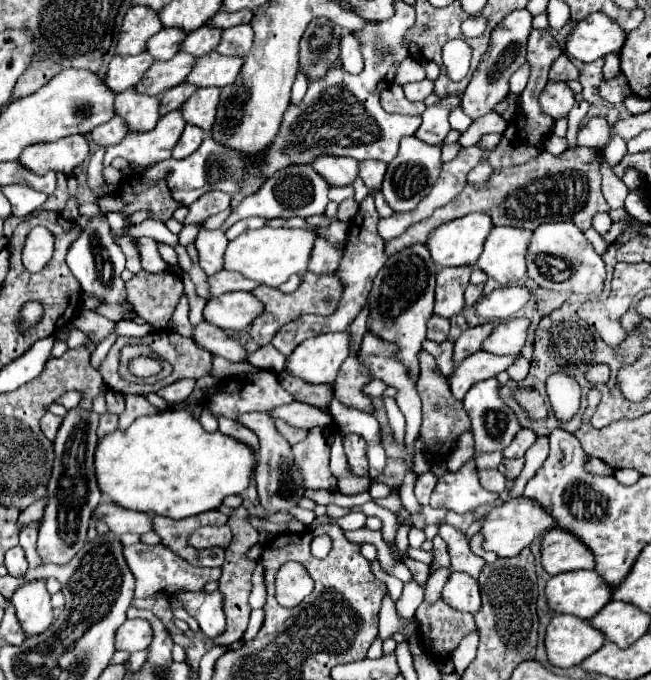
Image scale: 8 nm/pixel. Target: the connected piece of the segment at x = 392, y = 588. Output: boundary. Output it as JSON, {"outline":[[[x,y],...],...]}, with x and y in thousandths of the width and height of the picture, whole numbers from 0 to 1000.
{"outline":[[[575,824],[575,826],[571,826],[571,835],[575,835],[578,850],[581,850],[581,853],[590,853],[590,856],[596,859],[596,874],[602,876],[602,882],[611,882],[611,879],[614,879],[614,874],[618,874],[621,859],[618,859],[611,850],[605,850],[605,847],[599,847],[599,844],[587,841],[587,838],[584,838],[584,826],[581,826],[581,824]]]}

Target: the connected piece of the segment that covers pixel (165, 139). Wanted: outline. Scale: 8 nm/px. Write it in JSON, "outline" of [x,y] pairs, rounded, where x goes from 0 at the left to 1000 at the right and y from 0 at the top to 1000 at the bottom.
{"outline":[[[267,162],[246,174],[237,191],[221,197],[197,197],[190,209],[163,218],[158,244],[167,244],[175,232],[184,231],[197,235],[200,241],[212,244],[237,244],[246,235],[261,232],[264,218],[270,215],[286,179],[276,162]]]}

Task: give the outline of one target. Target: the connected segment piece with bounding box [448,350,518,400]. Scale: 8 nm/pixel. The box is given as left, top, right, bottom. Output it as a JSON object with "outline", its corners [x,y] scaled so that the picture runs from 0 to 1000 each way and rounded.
{"outline":[[[740,515],[728,518],[716,529],[710,529],[700,538],[700,544],[694,547],[694,553],[688,556],[694,582],[700,588],[710,588],[716,582],[716,576],[722,574],[722,568],[777,544],[793,526],[796,524],[762,524],[762,521],[750,521]]]}

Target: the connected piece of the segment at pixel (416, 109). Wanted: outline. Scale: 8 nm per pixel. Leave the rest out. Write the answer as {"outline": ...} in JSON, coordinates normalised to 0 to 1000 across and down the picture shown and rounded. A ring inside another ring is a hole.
{"outline":[[[608,124],[596,126],[596,132],[590,132],[587,138],[587,159],[593,165],[608,165],[608,168],[627,168],[627,171],[648,171],[648,165],[654,162],[651,150],[630,150],[621,141],[621,132]]]}

